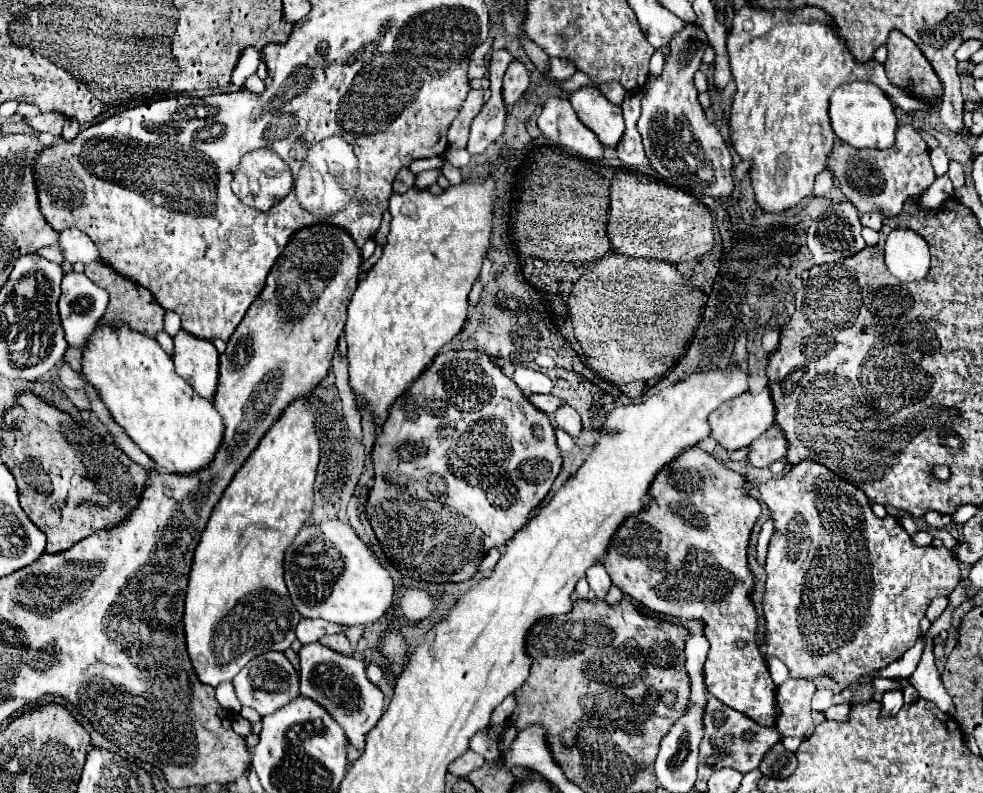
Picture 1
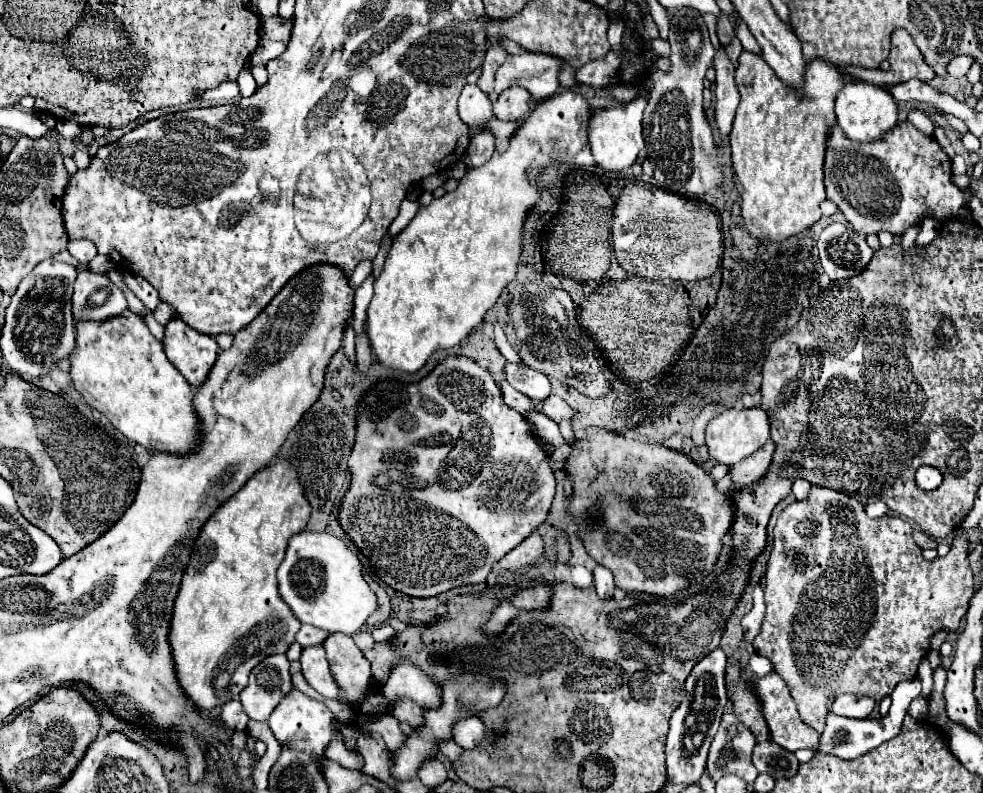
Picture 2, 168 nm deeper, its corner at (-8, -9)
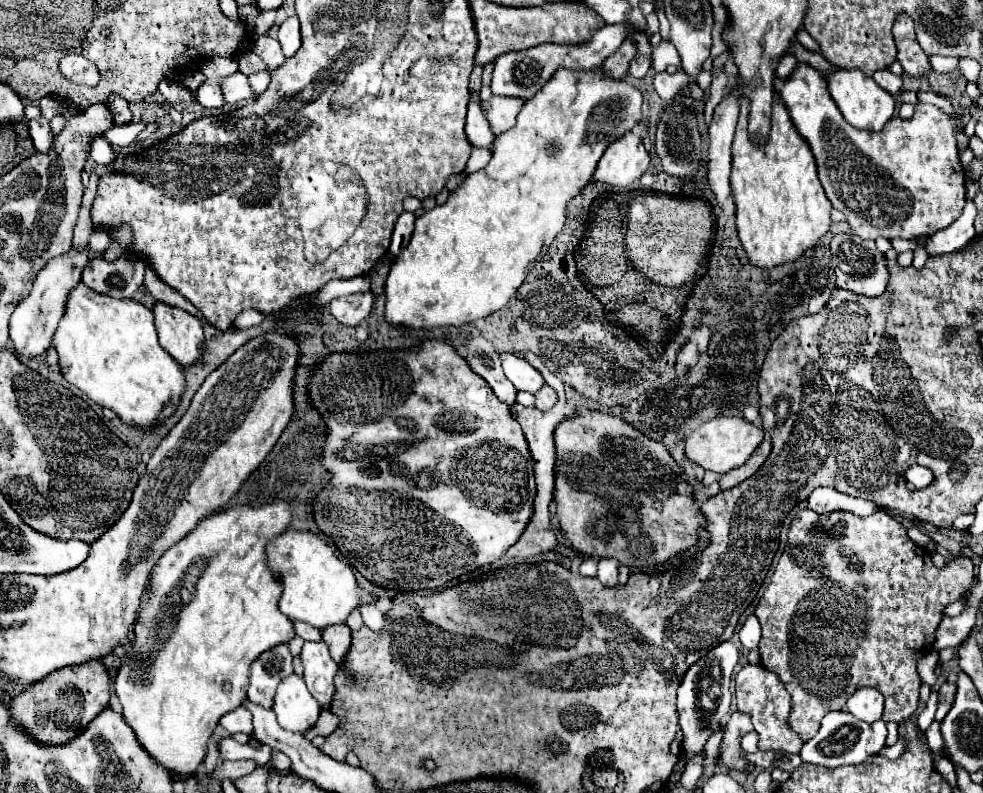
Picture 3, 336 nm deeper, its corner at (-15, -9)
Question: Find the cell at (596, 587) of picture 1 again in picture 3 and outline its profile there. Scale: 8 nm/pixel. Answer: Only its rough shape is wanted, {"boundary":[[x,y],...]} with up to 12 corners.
{"boundary":[[599,558],[599,582],[617,586],[615,558]]}

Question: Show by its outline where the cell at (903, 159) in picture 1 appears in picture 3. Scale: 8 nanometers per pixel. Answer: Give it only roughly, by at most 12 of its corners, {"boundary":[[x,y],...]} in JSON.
{"boundary":[[823,74],[779,90],[833,208],[863,240],[959,218],[965,172],[949,116],[915,104],[851,126]]}

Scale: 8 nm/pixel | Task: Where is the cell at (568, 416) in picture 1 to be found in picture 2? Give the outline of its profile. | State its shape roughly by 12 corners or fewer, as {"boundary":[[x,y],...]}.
{"boundary":[[556,394],[542,402],[542,412],[554,420],[572,420],[574,410]]}

